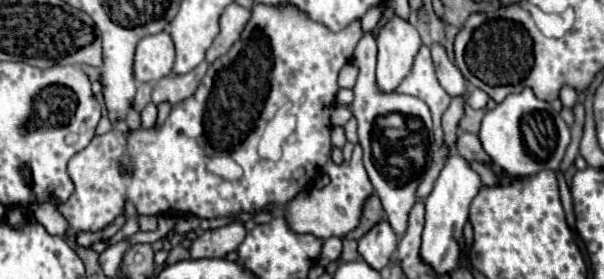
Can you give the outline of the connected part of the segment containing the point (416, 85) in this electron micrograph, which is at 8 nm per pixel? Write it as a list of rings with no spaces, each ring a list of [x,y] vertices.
[[[421,45],[415,63],[409,71],[409,75],[401,81],[401,85],[395,89],[395,93],[407,93],[413,97],[423,99],[433,115],[433,133],[437,147],[443,145],[443,129],[441,129],[441,115],[445,113],[447,105],[451,103],[451,95],[439,85],[435,67],[431,61],[431,53],[427,45]]]

